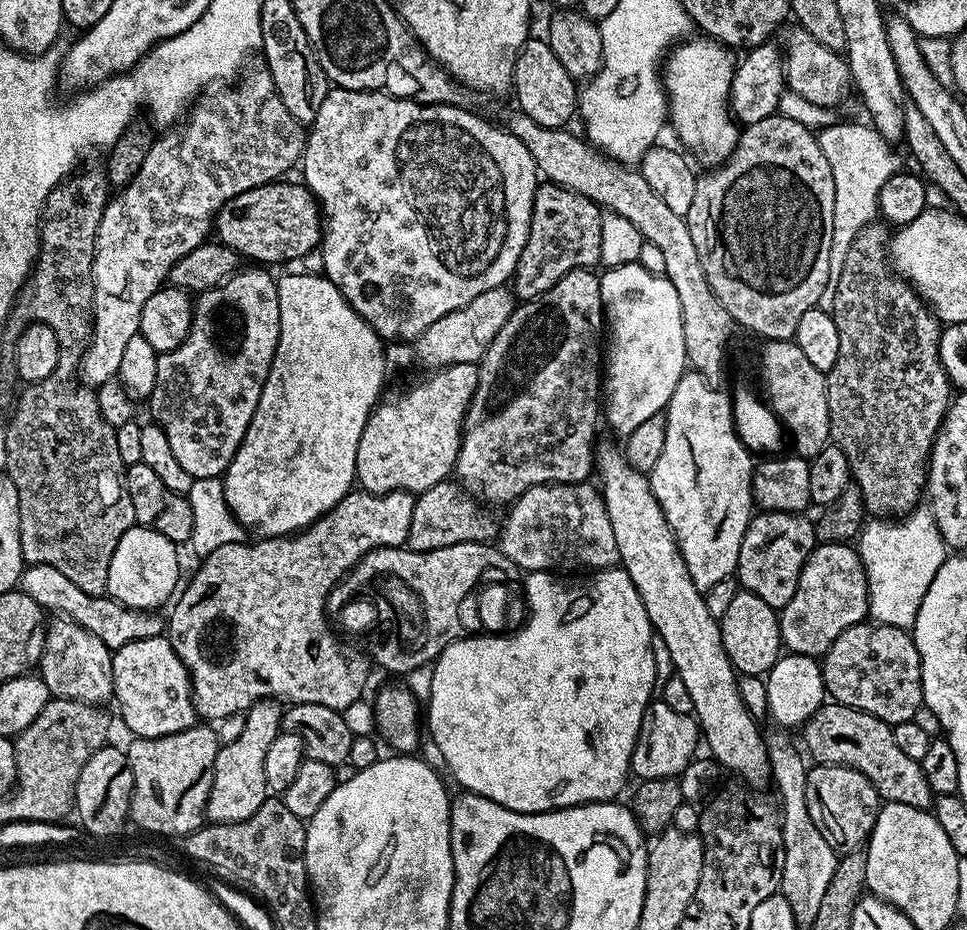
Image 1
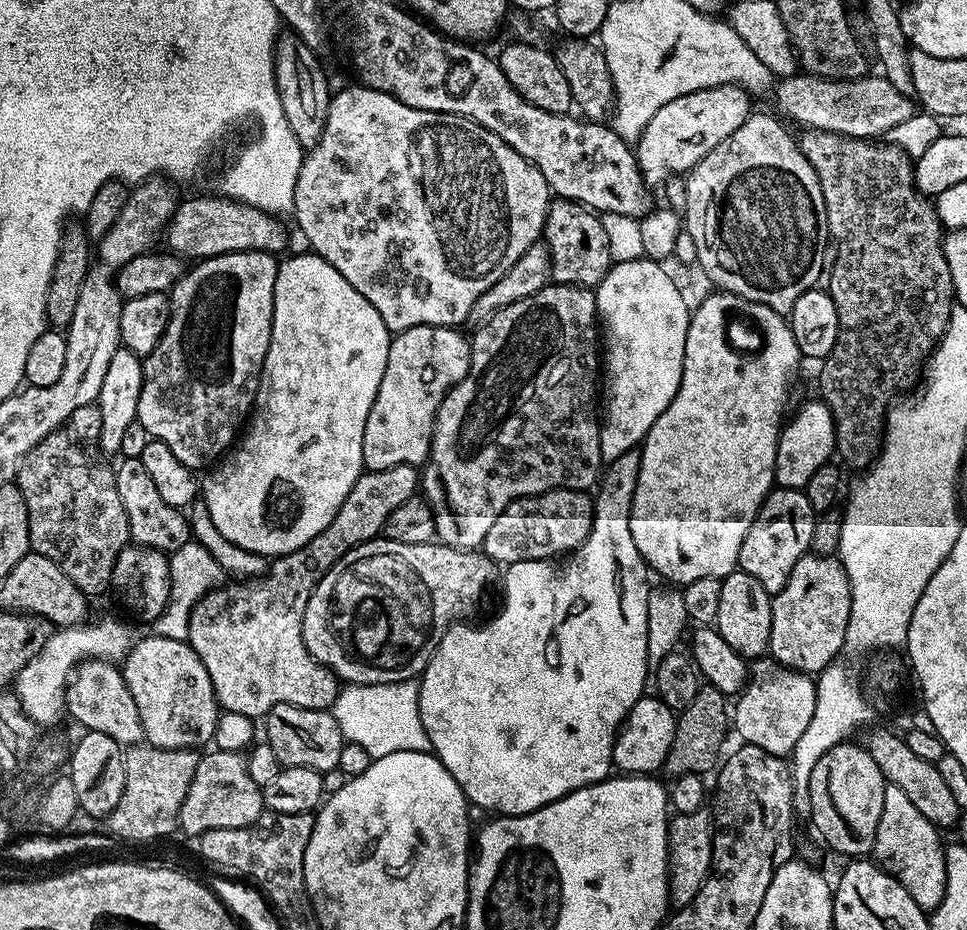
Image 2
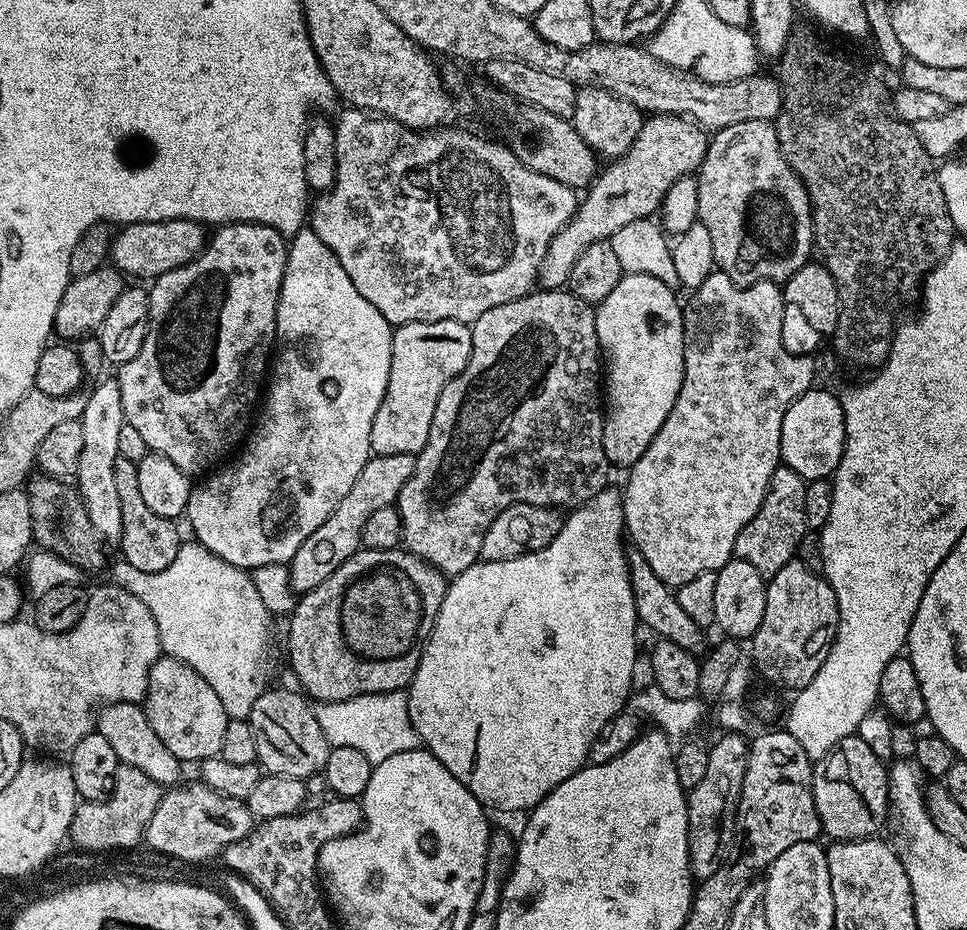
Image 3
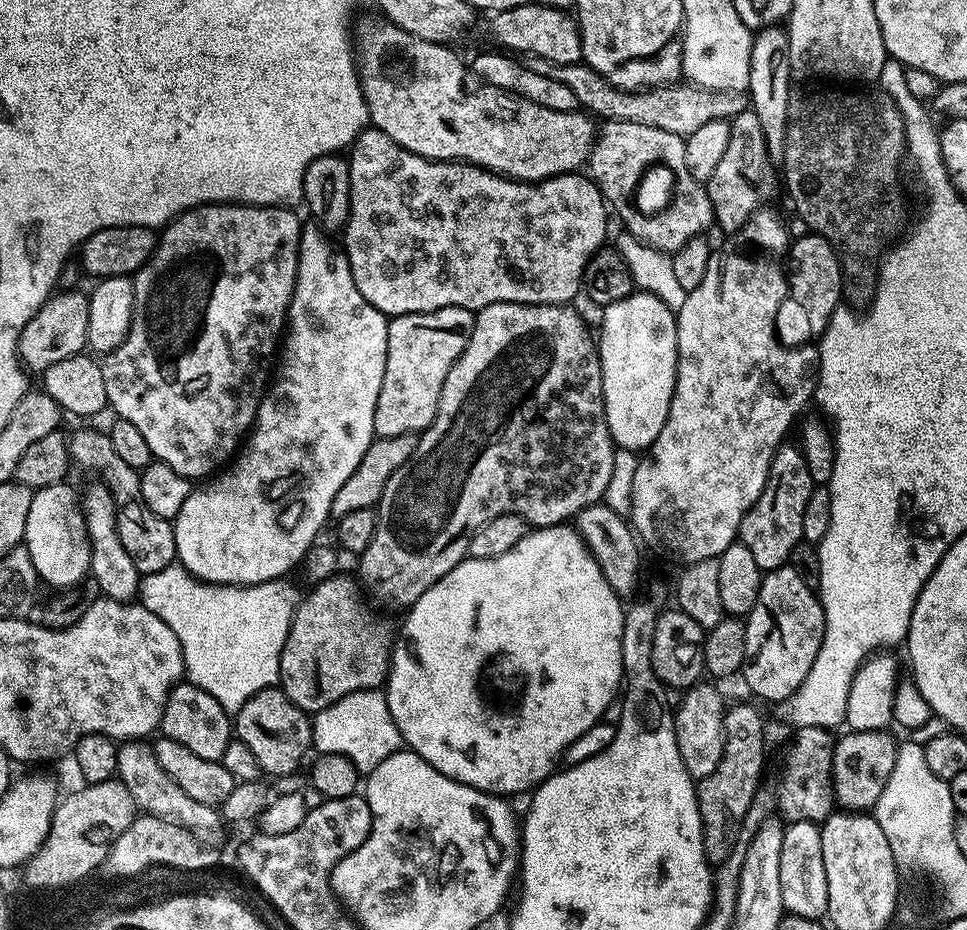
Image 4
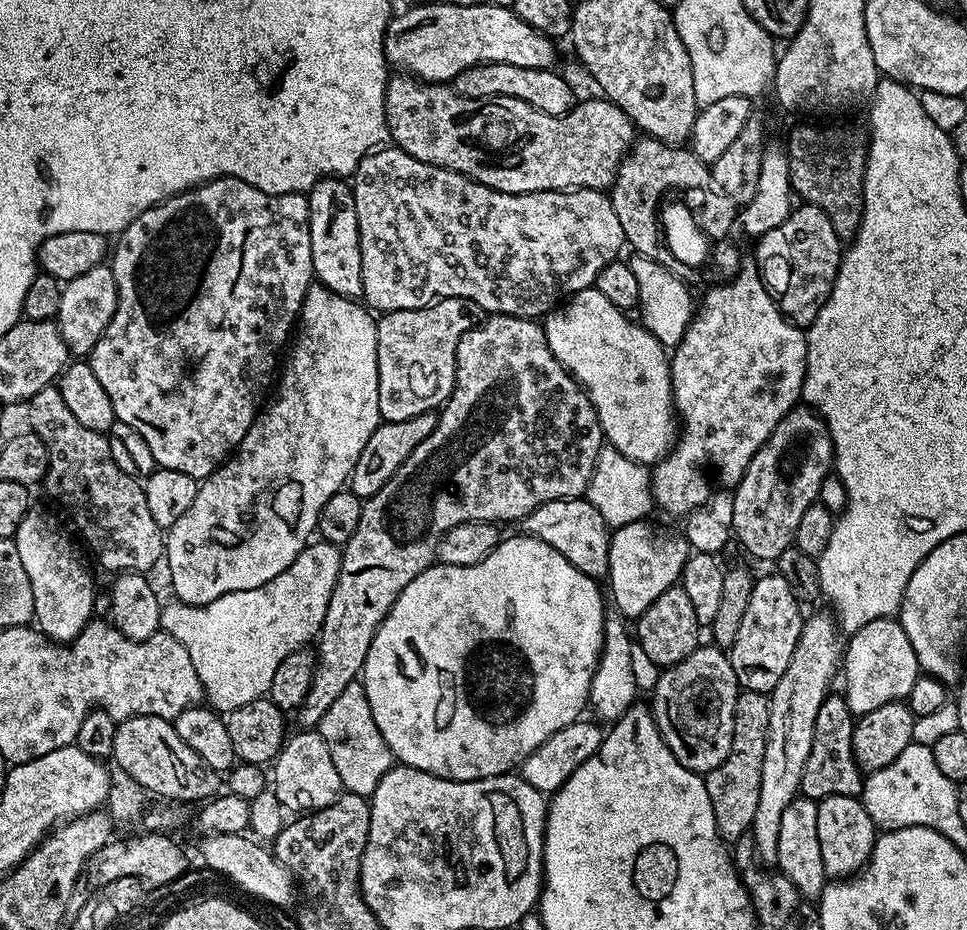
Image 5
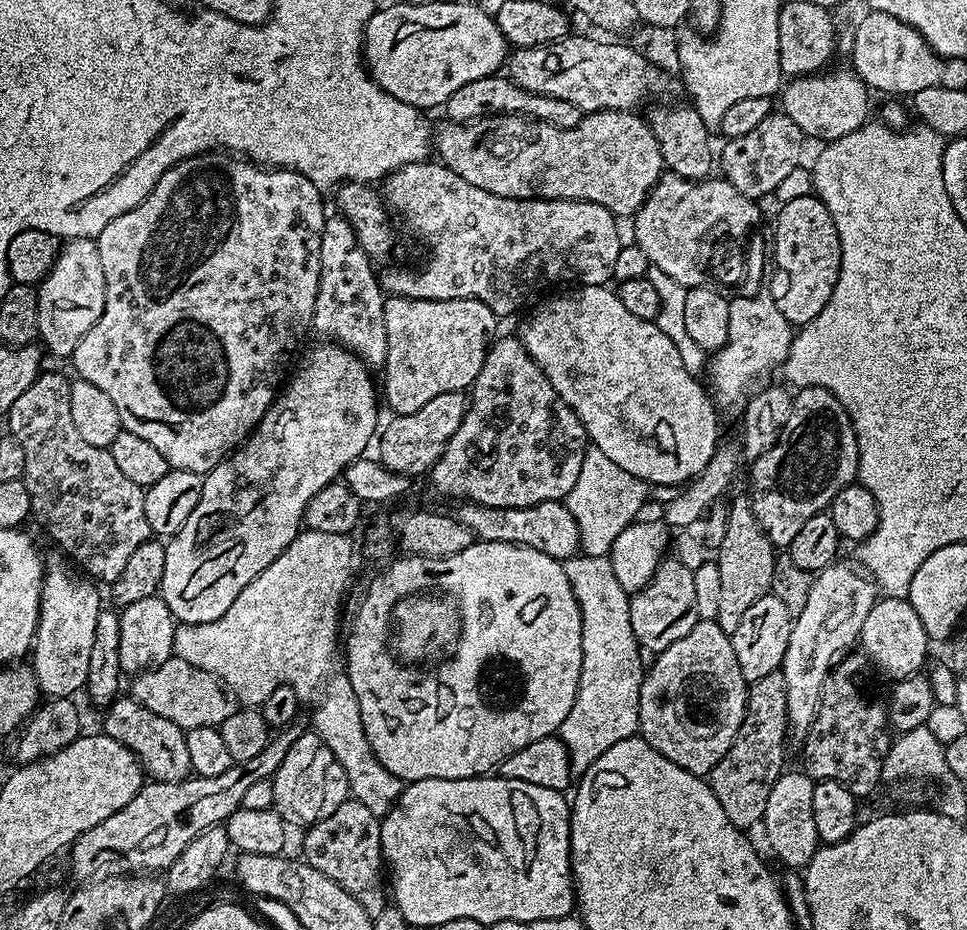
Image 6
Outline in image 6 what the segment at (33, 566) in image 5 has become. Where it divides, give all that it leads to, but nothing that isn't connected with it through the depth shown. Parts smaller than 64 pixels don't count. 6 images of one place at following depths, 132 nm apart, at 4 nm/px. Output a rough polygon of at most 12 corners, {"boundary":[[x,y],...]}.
{"boundary":[[49,559],[30,667],[45,697],[88,683],[102,601]]}

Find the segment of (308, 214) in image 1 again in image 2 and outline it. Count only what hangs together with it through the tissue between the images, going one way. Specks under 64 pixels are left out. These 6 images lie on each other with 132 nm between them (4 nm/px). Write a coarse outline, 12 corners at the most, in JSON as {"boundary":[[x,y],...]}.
{"boundary":[[223,194],[181,199],[167,251],[283,253],[285,221]]}

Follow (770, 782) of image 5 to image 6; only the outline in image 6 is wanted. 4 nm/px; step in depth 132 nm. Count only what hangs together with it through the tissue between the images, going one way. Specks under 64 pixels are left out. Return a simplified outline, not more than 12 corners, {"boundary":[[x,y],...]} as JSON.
{"boundary":[[833,562],[812,577],[782,671],[803,745],[832,668],[857,647],[876,581]]}

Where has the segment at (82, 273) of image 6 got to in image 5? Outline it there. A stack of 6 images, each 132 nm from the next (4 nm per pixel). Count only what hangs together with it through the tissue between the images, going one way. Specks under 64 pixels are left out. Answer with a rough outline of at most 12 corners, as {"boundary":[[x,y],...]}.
{"boundary":[[107,263],[61,287],[54,319],[73,357],[92,355],[117,306]]}

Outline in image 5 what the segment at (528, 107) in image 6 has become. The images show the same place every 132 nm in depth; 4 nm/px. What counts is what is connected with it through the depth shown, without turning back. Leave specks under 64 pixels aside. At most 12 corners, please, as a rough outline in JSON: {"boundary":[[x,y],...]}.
{"boundary":[[475,64],[450,82],[475,100],[518,98],[551,116],[577,103],[552,68]]}

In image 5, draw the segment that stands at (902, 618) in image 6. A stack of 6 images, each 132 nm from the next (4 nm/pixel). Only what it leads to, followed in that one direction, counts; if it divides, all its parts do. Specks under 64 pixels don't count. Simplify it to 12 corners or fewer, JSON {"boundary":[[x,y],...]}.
{"boundary":[[896,618],[847,637],[842,695],[856,718],[922,676]]}

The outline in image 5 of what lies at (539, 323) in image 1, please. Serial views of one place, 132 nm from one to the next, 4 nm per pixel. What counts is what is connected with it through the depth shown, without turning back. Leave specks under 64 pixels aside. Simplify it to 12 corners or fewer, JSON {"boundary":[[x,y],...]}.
{"boundary":[[543,327],[458,342],[434,434],[363,501],[294,712],[357,683],[471,520],[588,491],[606,441]]}

